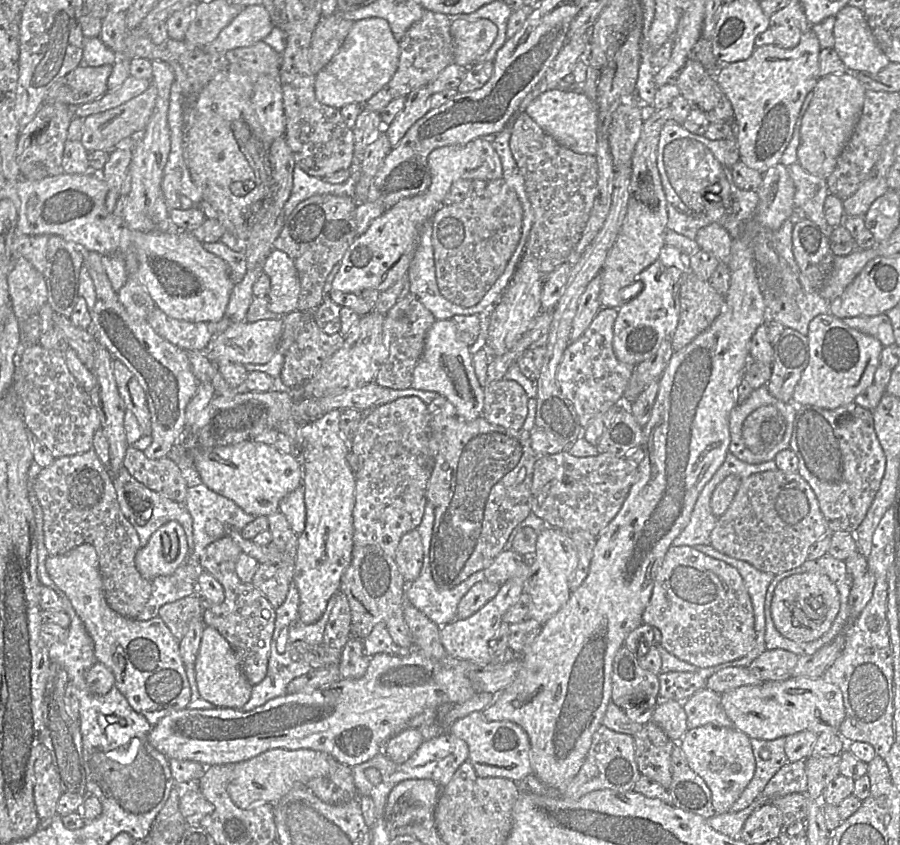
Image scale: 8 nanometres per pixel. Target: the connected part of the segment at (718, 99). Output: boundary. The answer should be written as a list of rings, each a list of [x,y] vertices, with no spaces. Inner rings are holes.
[[[697,60],[688,61],[676,84],[691,110],[701,111],[710,123],[731,124],[732,106],[715,77]]]

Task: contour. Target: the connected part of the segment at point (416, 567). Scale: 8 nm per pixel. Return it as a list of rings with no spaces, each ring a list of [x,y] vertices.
[[[417,529],[401,538],[394,559],[406,583],[417,579],[423,566],[423,544]]]

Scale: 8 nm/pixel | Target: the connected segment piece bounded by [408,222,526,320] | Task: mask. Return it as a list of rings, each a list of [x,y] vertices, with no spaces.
[[[430,222],[425,223],[421,228],[420,241],[416,249],[414,258],[408,270],[408,277],[410,283],[410,294],[414,295],[429,311],[432,312],[437,320],[449,320],[455,315],[473,315],[481,314],[485,310],[489,309],[497,301],[502,292],[507,288],[510,280],[512,279],[516,267],[525,253],[525,246],[517,246],[515,252],[513,253],[511,259],[509,260],[504,273],[498,278],[491,289],[486,293],[486,295],[479,301],[476,305],[471,307],[463,307],[456,305],[446,298],[444,298],[438,288],[436,280],[436,270],[434,261],[434,249],[432,244],[432,227]]]

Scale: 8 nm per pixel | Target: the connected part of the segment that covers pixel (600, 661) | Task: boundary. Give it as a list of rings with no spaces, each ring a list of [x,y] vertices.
[[[777,163],[765,171],[763,173],[762,182],[756,190],[756,193],[759,198],[757,209],[753,218],[744,227],[741,235],[734,240],[732,251],[727,262],[731,273],[731,279],[730,287],[727,295],[725,296],[724,308],[705,331],[698,335],[690,344],[673,354],[669,364],[660,377],[658,381],[658,394],[651,417],[647,424],[642,428],[642,446],[645,452],[644,459],[638,464],[636,479],[632,484],[621,509],[597,536],[587,577],[578,586],[578,588],[571,593],[563,607],[542,625],[538,636],[524,650],[522,667],[512,684],[498,694],[496,701],[492,705],[482,711],[486,719],[489,721],[514,722],[525,730],[530,741],[529,760],[532,768],[532,777],[548,788],[559,793],[562,793],[562,791],[572,782],[575,775],[579,772],[587,757],[593,735],[602,725],[603,717],[607,711],[609,703],[611,702],[614,658],[617,652],[624,647],[624,642],[628,634],[643,624],[642,614],[650,601],[656,572],[665,554],[672,546],[673,540],[688,525],[695,503],[703,488],[725,462],[727,454],[729,453],[731,443],[729,418],[732,409],[739,404],[738,387],[744,379],[746,367],[751,362],[749,355],[749,343],[757,328],[765,322],[765,302],[754,277],[753,228],[754,224],[757,223],[760,226],[776,230],[786,220],[788,220],[795,210],[795,188],[794,183],[789,176],[787,166]]]

